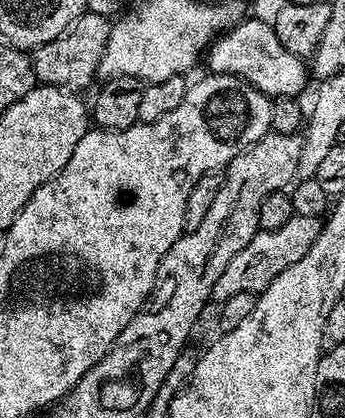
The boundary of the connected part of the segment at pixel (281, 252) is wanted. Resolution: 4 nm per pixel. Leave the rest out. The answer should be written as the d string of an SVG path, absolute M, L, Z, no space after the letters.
M294 215L289 218L289 222L285 222L285 226L281 226L277 230L256 232L255 237L249 242L249 246L245 246L245 250L233 254L229 266L225 266L221 278L217 278L217 282L213 286L212 297L216 301L222 302L228 300L233 294L264 292L269 286L269 282L273 282L273 278L277 278L277 274L281 274L281 270L289 270L289 266L293 266L293 262L297 262L300 258L305 258L305 254L309 254L313 242L317 242L317 234L321 234L322 229L323 220L319 216Z

